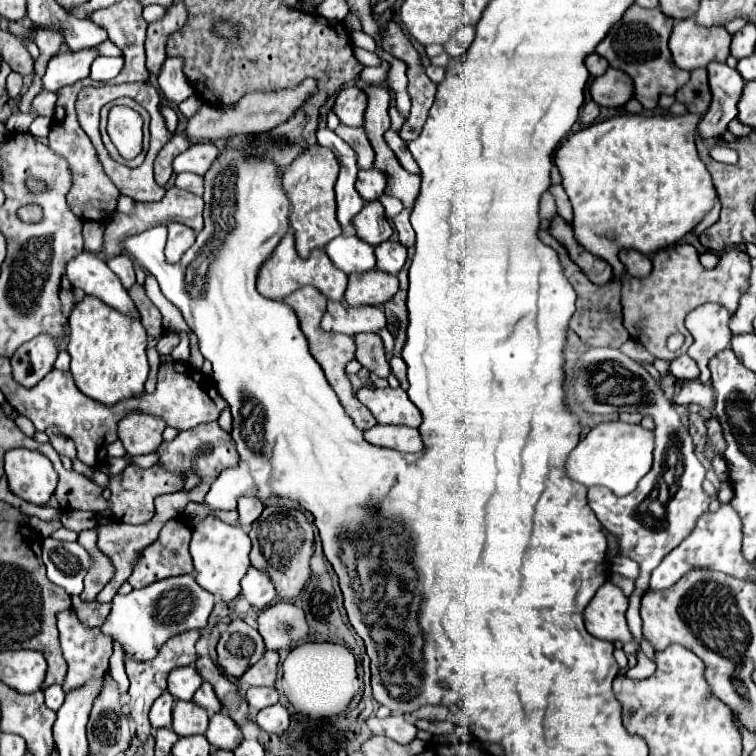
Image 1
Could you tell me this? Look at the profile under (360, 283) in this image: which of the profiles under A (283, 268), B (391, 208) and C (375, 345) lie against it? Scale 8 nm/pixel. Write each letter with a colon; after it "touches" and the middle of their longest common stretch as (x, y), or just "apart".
A: touches (346, 288)
B: apart
C: apart

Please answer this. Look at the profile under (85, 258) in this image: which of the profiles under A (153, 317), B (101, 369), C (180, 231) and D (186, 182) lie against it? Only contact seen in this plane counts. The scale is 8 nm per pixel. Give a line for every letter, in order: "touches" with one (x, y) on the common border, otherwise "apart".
A: touches (133, 302)
B: touches (111, 306)
C: apart
D: apart

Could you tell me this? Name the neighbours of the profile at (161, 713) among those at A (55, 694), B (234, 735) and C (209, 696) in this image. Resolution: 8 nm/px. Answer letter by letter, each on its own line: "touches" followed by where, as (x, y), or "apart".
A: apart
B: apart
C: apart

